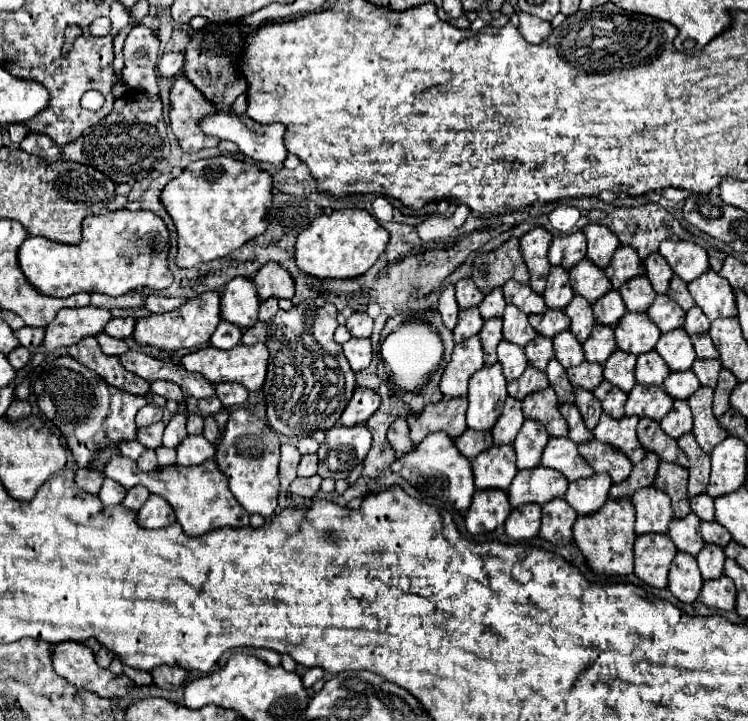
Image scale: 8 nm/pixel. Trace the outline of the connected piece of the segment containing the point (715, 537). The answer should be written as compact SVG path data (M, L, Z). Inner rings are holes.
M717 521L701 523L701 537L703 537L705 543L719 545L721 549L725 549L729 545L729 541L731 541L731 535Z

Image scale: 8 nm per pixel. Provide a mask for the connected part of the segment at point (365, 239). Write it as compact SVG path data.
M343 209L331 215L321 215L299 233L295 243L297 267L317 279L353 279L363 275L383 253L389 233L377 223L373 215L363 209Z

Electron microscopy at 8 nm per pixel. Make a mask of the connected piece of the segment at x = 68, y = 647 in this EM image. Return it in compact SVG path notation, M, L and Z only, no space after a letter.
M59 643L51 651L53 669L57 675L73 683L75 687L89 689L99 697L113 699L123 697L133 689L127 675L115 677L109 669L101 669L95 663L93 651L83 643Z

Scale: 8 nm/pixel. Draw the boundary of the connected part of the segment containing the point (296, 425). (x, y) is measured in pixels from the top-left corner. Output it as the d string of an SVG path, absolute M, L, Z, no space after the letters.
M317 297L295 305L291 311L279 309L273 319L265 323L257 321L253 327L245 329L243 345L265 343L271 353L263 393L267 399L267 421L277 433L307 437L317 429L327 431L337 425L355 391L355 373L341 345L333 339L337 325L335 305Z

